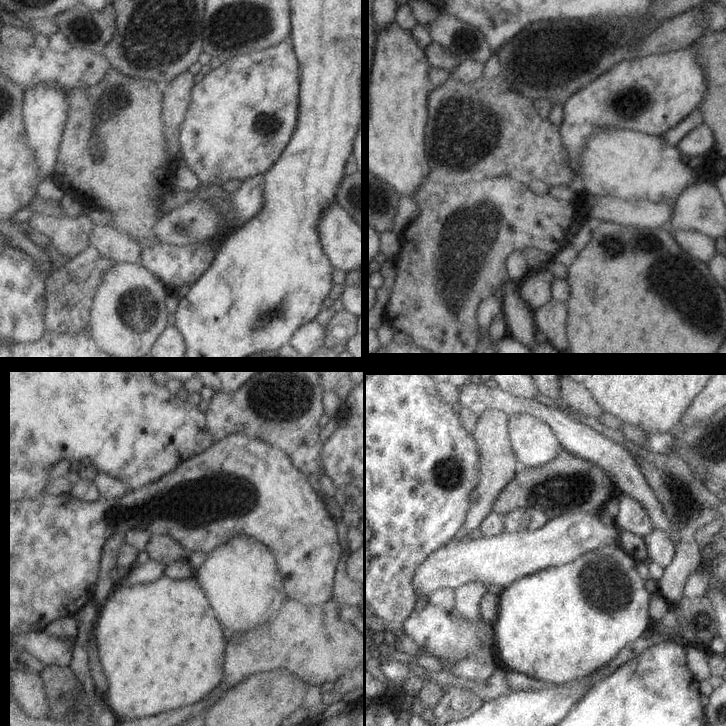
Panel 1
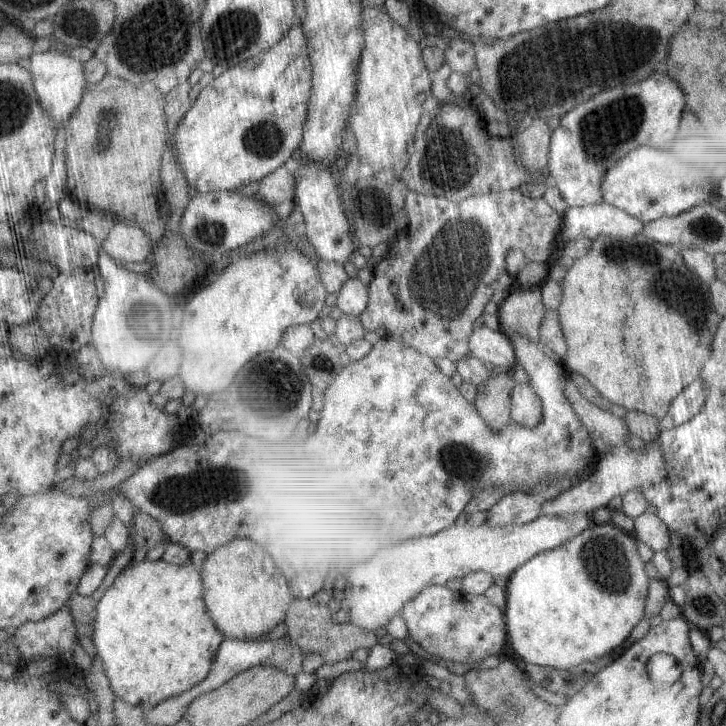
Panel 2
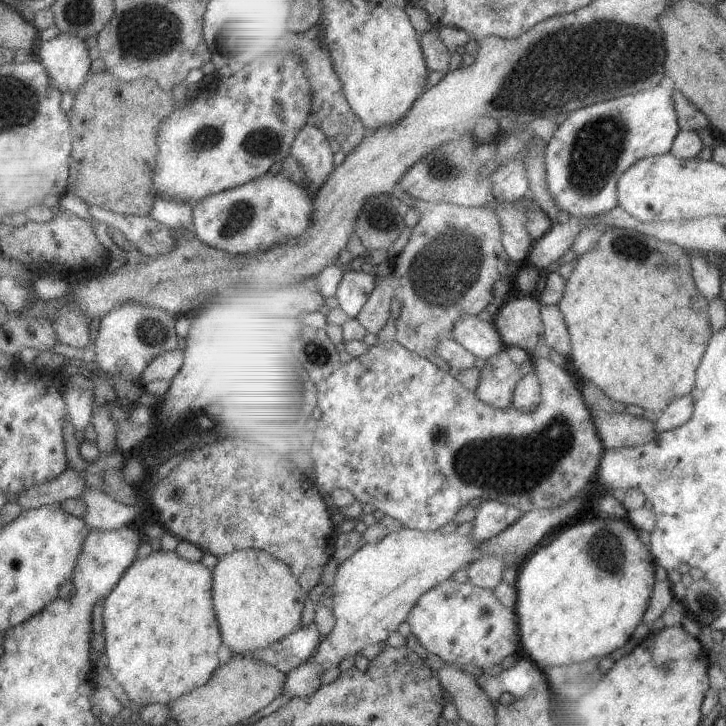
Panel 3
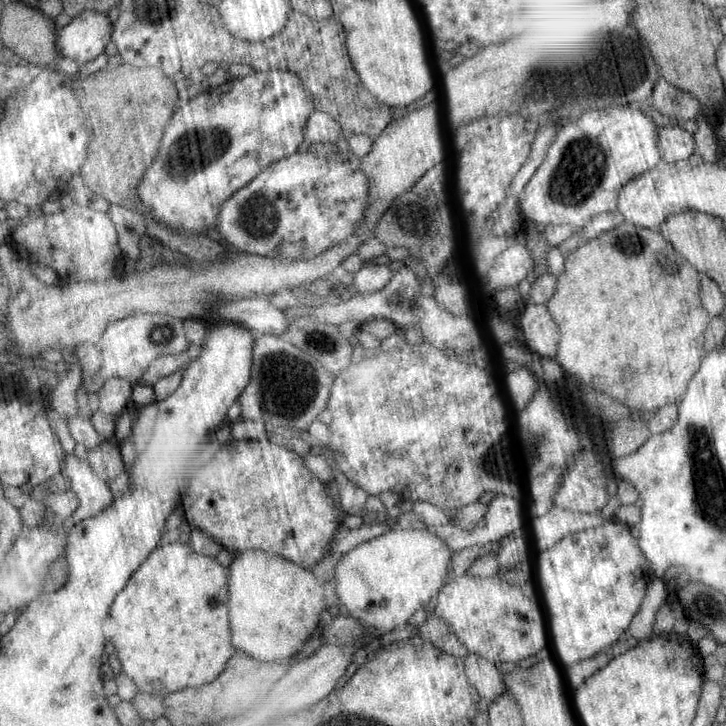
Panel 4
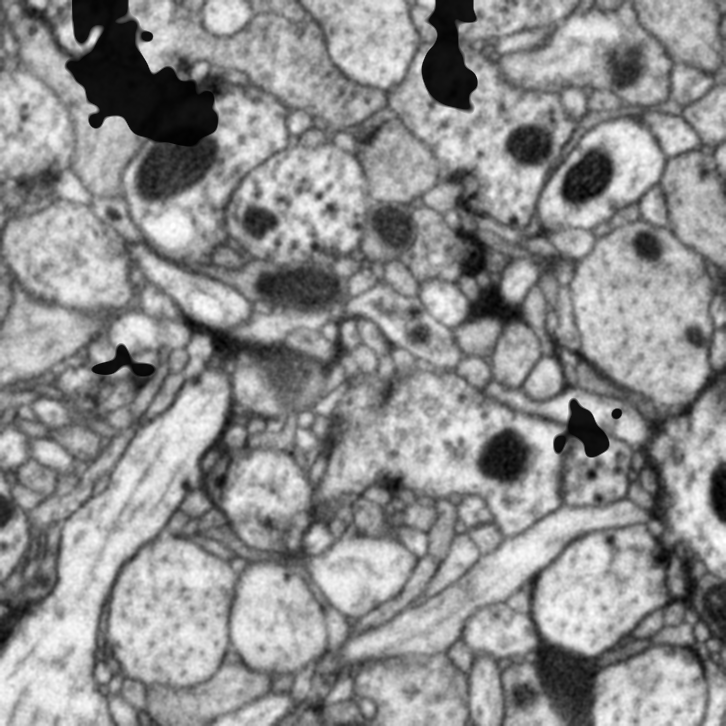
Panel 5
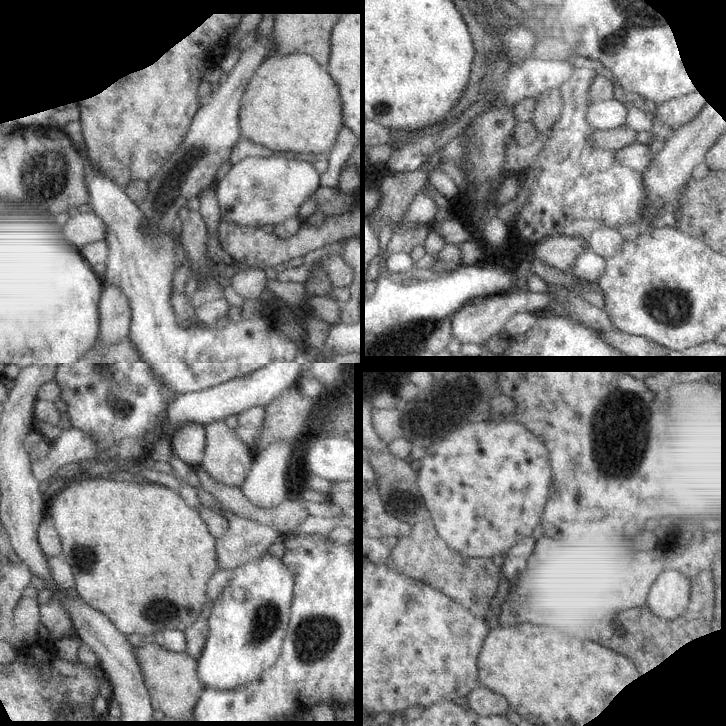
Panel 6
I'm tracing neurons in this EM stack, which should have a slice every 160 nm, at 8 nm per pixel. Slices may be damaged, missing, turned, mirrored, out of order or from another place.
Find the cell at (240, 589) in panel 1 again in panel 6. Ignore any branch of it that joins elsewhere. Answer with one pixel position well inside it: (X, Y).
(289, 104)

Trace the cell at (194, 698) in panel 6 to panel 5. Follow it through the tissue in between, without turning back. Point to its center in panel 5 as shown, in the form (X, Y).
(698, 209)

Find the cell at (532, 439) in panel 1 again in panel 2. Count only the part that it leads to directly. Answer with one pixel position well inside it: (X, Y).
(526, 409)

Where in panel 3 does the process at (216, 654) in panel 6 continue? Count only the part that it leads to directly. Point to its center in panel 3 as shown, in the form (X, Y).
(587, 154)

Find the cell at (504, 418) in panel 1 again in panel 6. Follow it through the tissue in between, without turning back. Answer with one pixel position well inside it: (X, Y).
(228, 459)

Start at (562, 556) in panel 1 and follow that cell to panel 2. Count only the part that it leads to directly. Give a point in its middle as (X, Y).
(377, 590)

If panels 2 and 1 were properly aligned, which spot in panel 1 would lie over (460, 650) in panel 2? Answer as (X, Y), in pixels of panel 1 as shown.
(463, 661)

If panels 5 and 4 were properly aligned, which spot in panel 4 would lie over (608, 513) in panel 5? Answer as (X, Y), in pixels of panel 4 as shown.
(592, 517)

